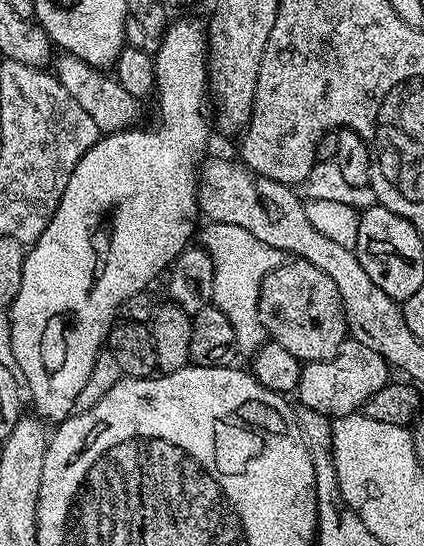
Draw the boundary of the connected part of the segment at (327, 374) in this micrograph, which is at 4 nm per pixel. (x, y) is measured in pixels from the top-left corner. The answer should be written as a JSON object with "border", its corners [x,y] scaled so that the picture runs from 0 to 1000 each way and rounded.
{"border":[[[823,617],[776,661],[717,670],[700,718],[700,729],[708,731],[703,736],[795,769],[840,758],[856,740],[870,734],[870,727],[880,727],[917,700],[925,687],[925,674],[908,661],[908,654],[899,654],[899,647],[887,647],[884,641],[870,639],[870,632],[851,632],[851,625]]]}

